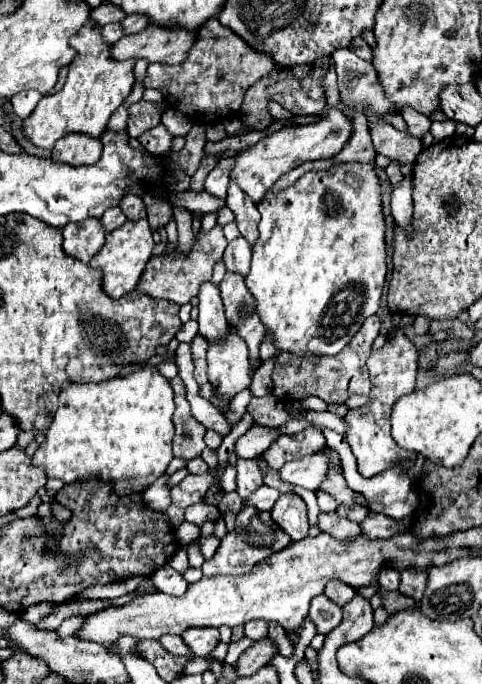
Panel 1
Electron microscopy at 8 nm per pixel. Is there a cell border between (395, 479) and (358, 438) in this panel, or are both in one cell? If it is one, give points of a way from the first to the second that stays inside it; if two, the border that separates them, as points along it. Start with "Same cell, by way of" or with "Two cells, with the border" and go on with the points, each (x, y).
Two cells, with the border (346, 434), (347, 442), (358, 464), (359, 474), (363, 478), (373, 478), (373, 476), (382, 474), (389, 468), (401, 465)

